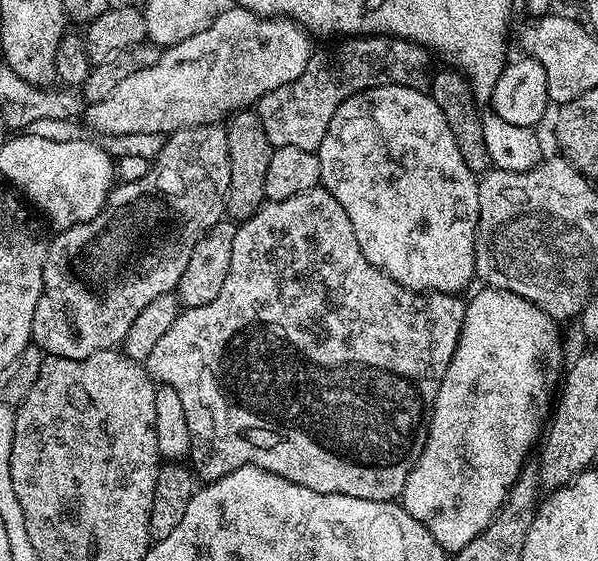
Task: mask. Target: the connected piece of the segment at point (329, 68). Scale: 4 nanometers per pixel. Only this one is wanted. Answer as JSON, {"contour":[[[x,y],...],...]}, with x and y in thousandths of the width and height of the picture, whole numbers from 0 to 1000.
{"contour":[[[605,62],[575,71],[570,98],[564,91],[525,89],[513,109],[513,123],[493,137],[490,148],[453,159],[426,187],[433,216],[440,216],[440,237],[458,262],[493,258],[493,266],[528,269],[547,244],[547,223],[554,209],[580,173],[644,148],[674,152],[696,162],[716,157],[719,93],[679,70],[659,70],[642,62]]]}

